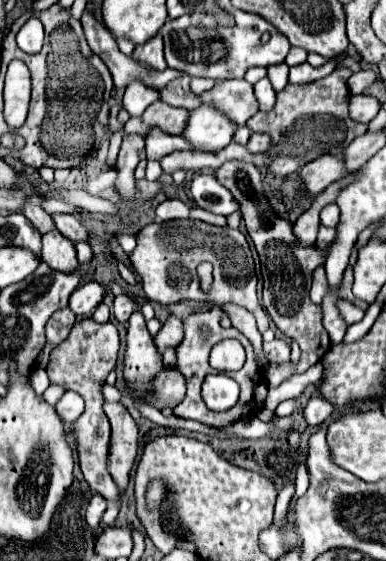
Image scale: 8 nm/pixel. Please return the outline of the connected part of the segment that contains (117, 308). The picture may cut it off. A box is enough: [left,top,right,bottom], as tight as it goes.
[114,294,136,322]

